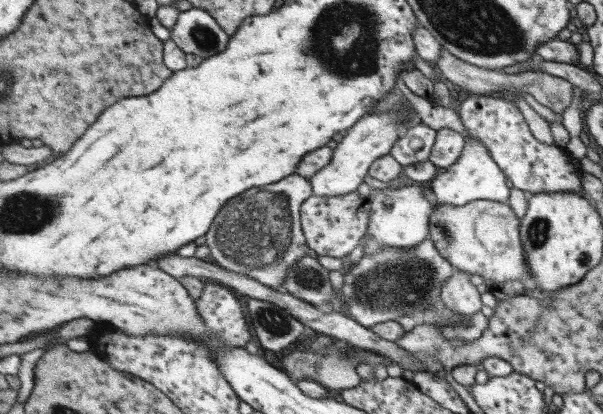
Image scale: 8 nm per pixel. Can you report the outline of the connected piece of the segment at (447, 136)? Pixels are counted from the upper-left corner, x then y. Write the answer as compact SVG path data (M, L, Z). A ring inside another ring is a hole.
M446 127L439 129L430 159L441 170L448 169L461 158L465 145L466 138L463 133Z

